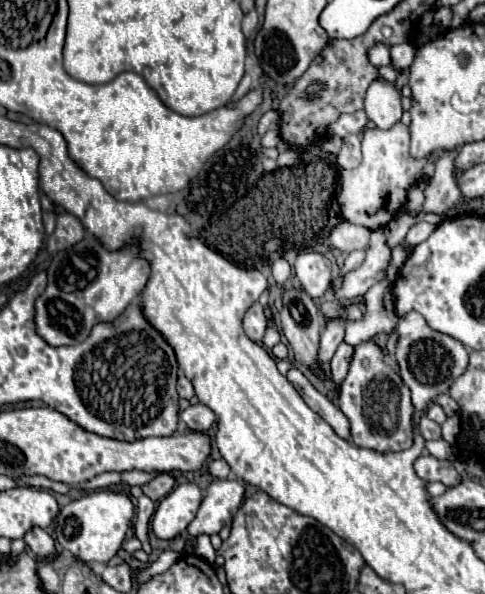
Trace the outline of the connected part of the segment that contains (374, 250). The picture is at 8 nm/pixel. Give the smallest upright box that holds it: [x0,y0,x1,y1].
[334,232,392,300]

